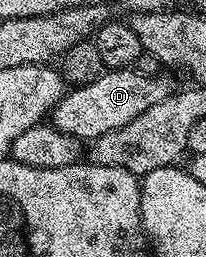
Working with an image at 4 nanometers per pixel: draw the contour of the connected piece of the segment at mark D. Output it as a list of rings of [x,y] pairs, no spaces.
[[[133,67],[106,70],[92,82],[71,87],[54,105],[52,124],[64,134],[75,136],[79,142],[92,142],[100,138],[100,134],[108,134],[108,130],[128,126],[128,122],[144,114],[148,106],[164,102],[171,91],[172,85],[166,74],[141,76]]]

